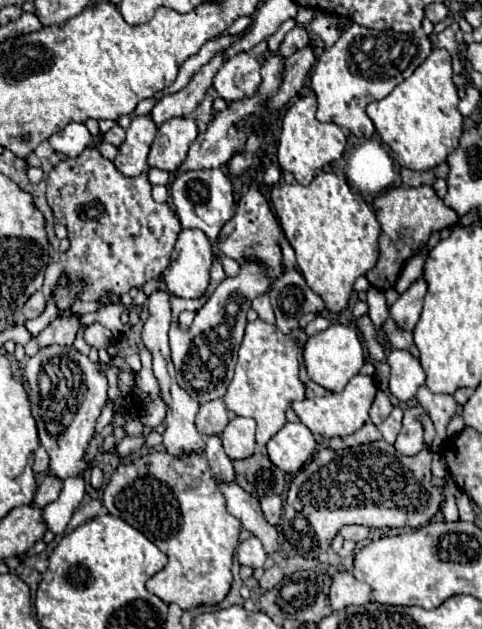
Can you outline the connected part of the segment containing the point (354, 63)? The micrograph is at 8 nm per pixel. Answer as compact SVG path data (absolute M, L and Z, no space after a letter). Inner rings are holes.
M353 23L341 33L339 41L325 49L313 67L311 87L317 97L317 121L337 123L357 137L369 139L375 133L373 121L367 117L365 107L369 101L379 101L387 97L401 81L411 77L415 67L419 67L431 53L433 43L423 33L395 33L395 31L375 31Z

